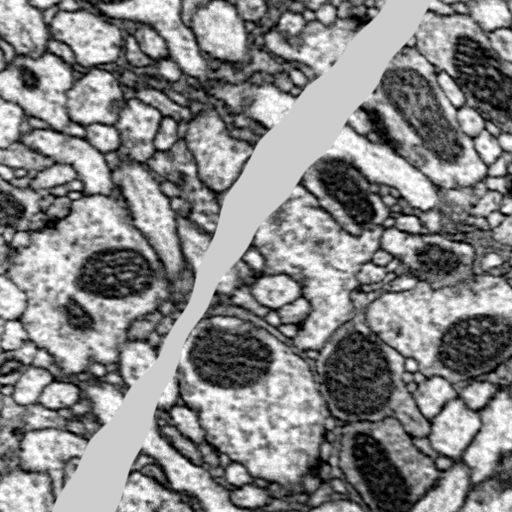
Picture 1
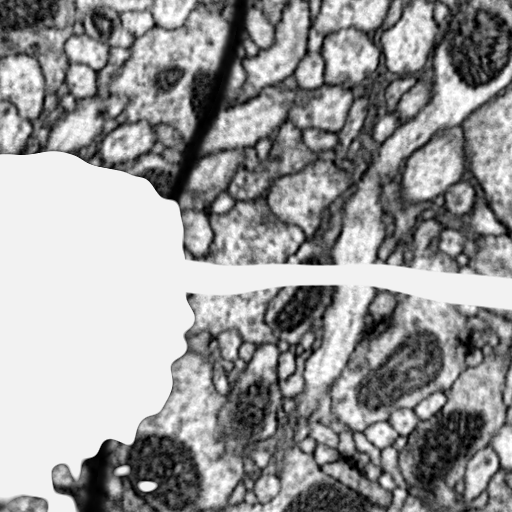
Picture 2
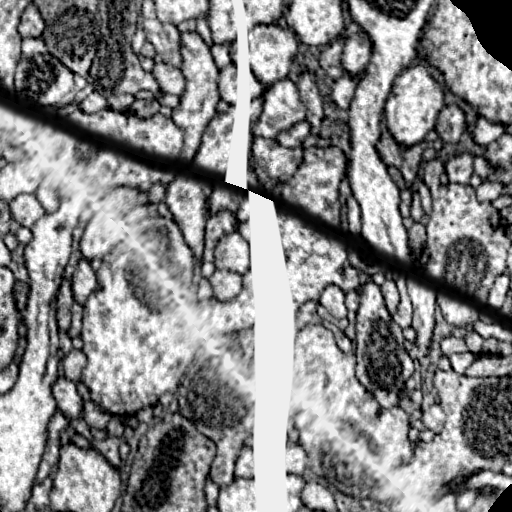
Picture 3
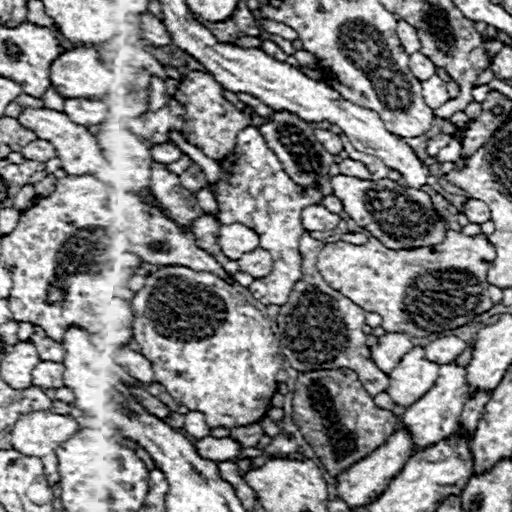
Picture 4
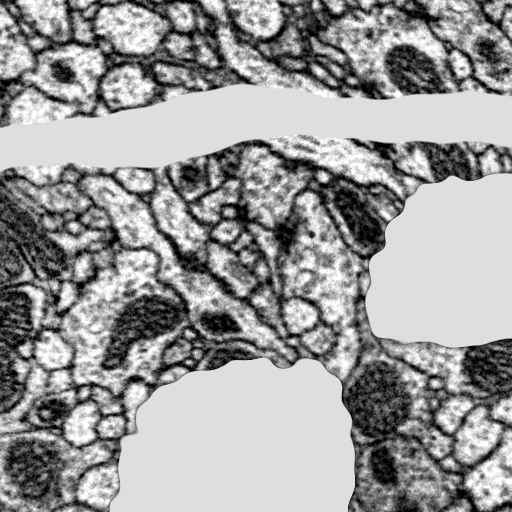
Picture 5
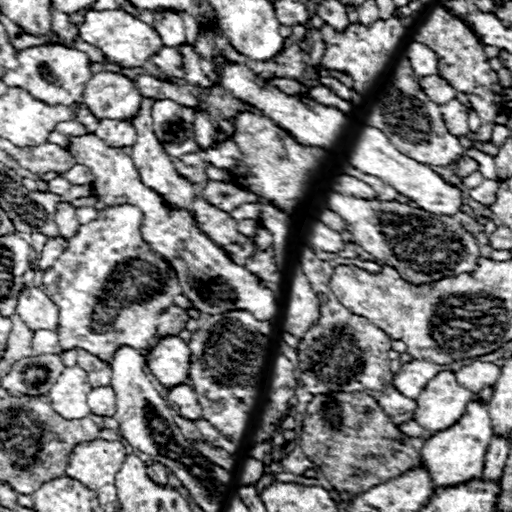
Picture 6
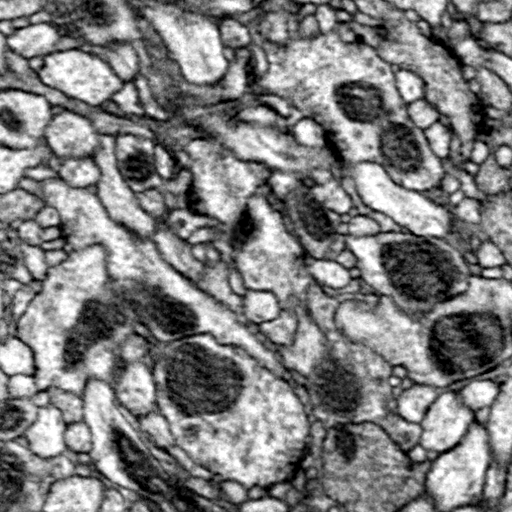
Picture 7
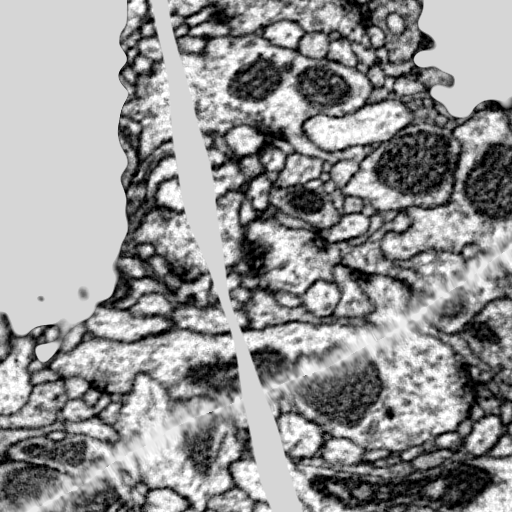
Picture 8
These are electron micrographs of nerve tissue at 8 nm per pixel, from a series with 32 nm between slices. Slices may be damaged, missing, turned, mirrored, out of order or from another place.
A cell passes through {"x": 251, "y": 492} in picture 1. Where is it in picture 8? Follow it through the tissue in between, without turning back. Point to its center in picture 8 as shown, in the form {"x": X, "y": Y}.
{"x": 487, "y": 432}

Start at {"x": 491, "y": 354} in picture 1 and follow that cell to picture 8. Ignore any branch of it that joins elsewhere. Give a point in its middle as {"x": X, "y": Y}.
{"x": 498, "y": 176}

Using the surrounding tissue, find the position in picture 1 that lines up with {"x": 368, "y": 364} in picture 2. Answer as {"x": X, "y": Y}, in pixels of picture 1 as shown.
{"x": 417, "y": 146}

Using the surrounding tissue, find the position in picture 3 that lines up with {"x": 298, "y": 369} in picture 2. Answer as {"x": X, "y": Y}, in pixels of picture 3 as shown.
{"x": 402, "y": 293}

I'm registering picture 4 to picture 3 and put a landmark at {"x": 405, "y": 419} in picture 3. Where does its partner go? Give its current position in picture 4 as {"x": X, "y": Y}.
{"x": 458, "y": 234}

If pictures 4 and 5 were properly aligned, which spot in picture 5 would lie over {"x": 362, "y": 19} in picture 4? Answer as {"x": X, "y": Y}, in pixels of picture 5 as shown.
{"x": 412, "y": 47}

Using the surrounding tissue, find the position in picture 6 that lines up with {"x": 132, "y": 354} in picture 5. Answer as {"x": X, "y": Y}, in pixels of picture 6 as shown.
{"x": 123, "y": 321}

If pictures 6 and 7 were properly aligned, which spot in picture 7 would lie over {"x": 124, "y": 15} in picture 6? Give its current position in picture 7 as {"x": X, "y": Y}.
{"x": 81, "y": 55}

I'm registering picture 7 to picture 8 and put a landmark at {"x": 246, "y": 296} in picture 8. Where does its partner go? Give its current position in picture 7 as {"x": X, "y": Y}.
{"x": 213, "y": 255}

